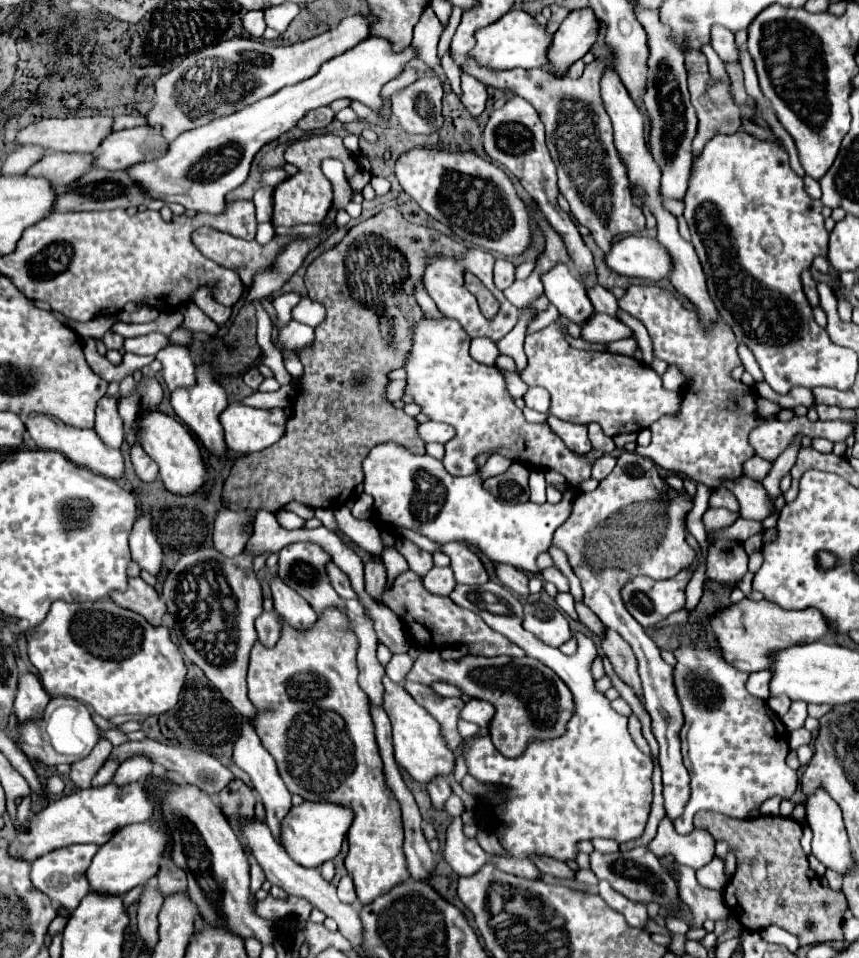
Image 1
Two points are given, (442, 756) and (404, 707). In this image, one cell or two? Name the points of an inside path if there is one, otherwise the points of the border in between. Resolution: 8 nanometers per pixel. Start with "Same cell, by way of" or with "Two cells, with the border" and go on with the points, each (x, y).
Same cell, by way of (416, 721)

